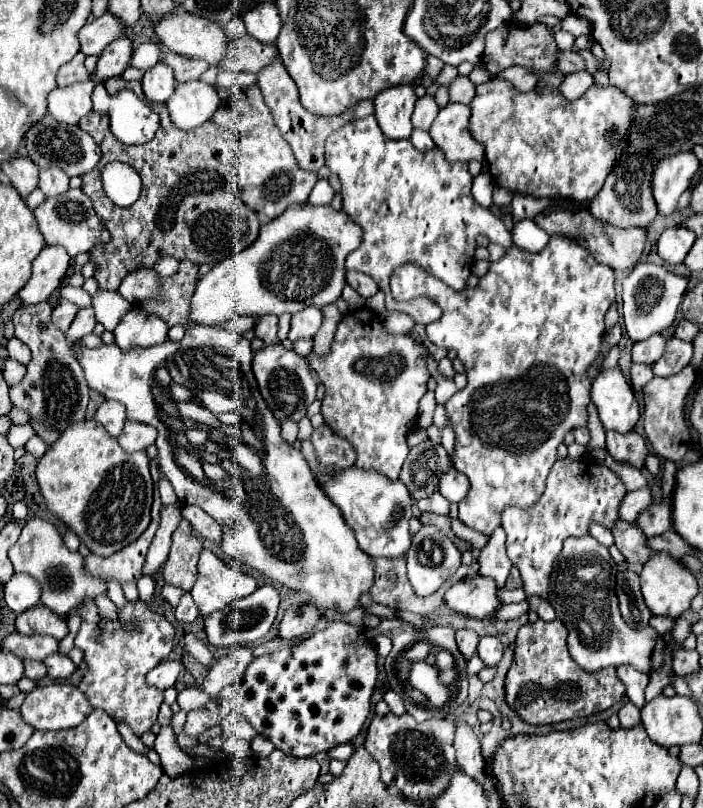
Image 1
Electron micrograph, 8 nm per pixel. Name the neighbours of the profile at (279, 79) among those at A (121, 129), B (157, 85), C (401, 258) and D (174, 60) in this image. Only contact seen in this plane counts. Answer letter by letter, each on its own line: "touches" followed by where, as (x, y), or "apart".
A: apart
B: apart
C: touches (337, 130)
D: apart

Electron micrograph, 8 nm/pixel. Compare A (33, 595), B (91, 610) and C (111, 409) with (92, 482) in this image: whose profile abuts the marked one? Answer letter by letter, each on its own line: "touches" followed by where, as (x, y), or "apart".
A: apart
B: apart
C: touches (104, 428)

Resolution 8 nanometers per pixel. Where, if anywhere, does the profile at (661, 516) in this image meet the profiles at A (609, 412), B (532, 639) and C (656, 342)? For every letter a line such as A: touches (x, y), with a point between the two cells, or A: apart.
A: apart
B: apart
C: apart

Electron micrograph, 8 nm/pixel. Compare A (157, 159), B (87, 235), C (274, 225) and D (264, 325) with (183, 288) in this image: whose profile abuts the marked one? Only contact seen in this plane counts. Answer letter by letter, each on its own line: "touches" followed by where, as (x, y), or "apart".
A: touches (190, 261)
B: apart
C: touches (189, 303)
D: apart

